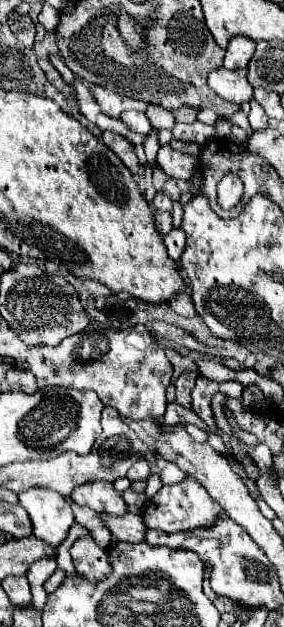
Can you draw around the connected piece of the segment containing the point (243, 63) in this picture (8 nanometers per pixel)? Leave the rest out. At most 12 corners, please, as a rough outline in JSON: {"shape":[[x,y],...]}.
{"shape":[[232,38],[226,48],[228,70],[246,68],[256,42]]}

